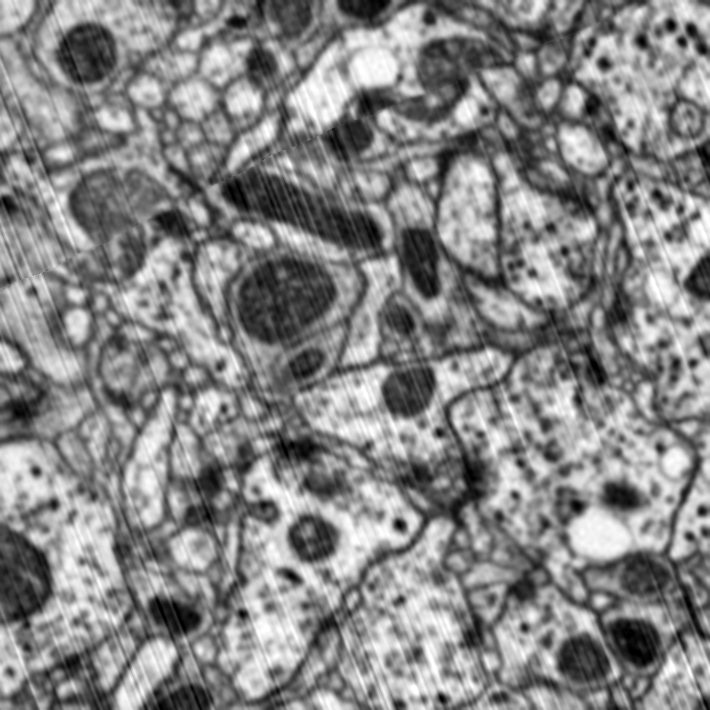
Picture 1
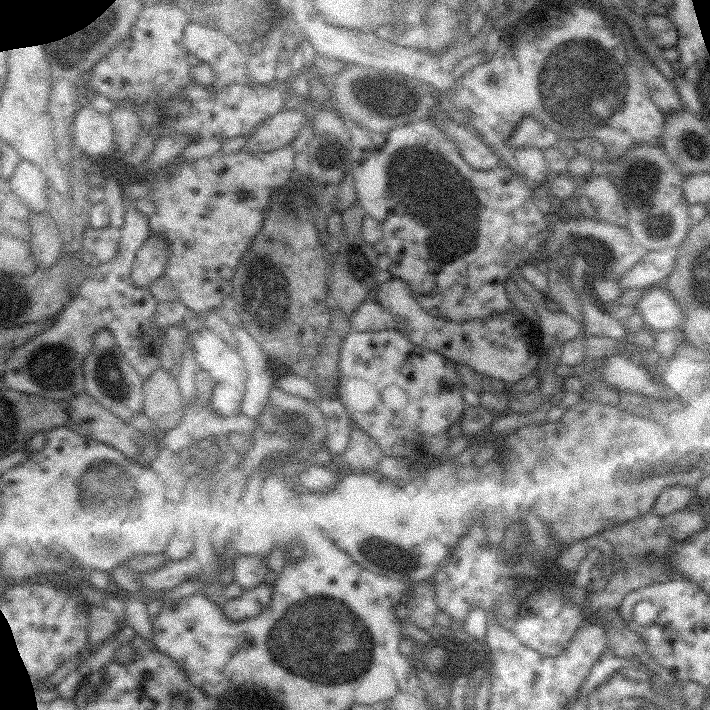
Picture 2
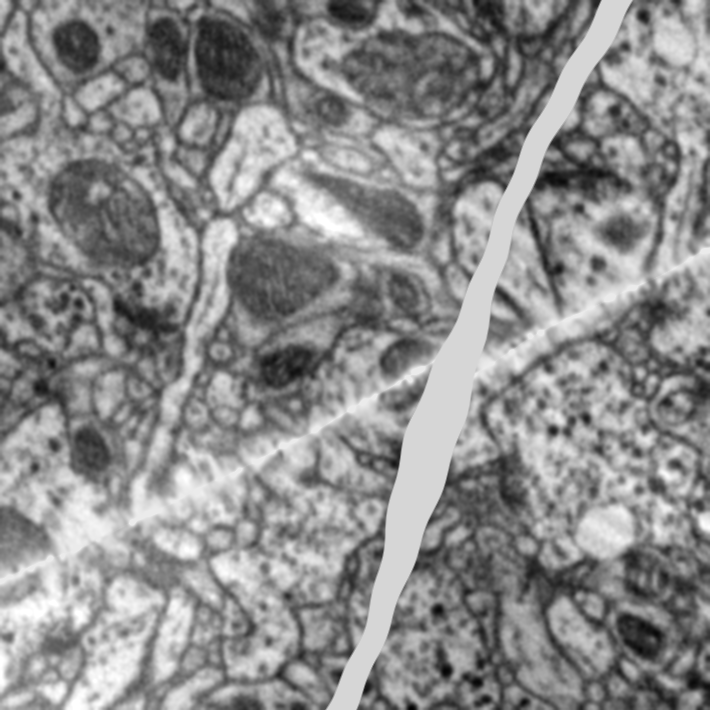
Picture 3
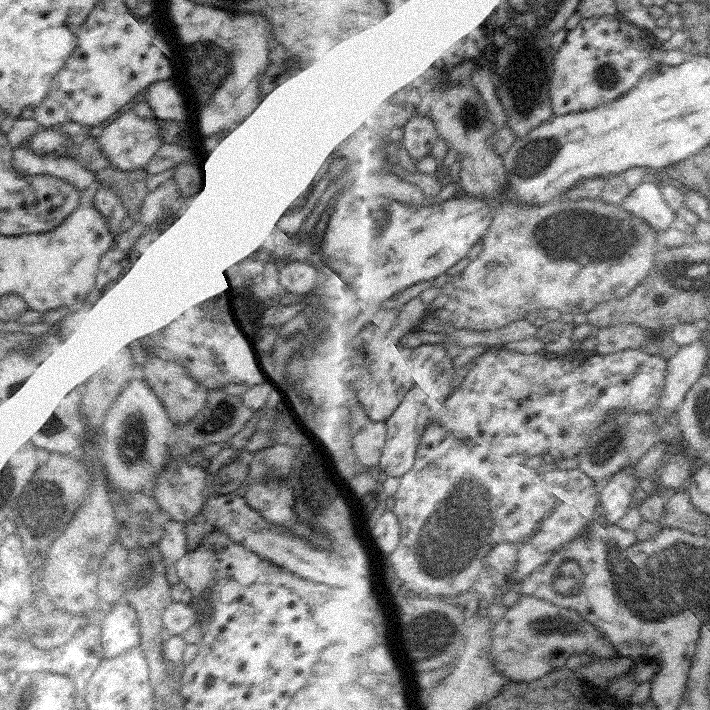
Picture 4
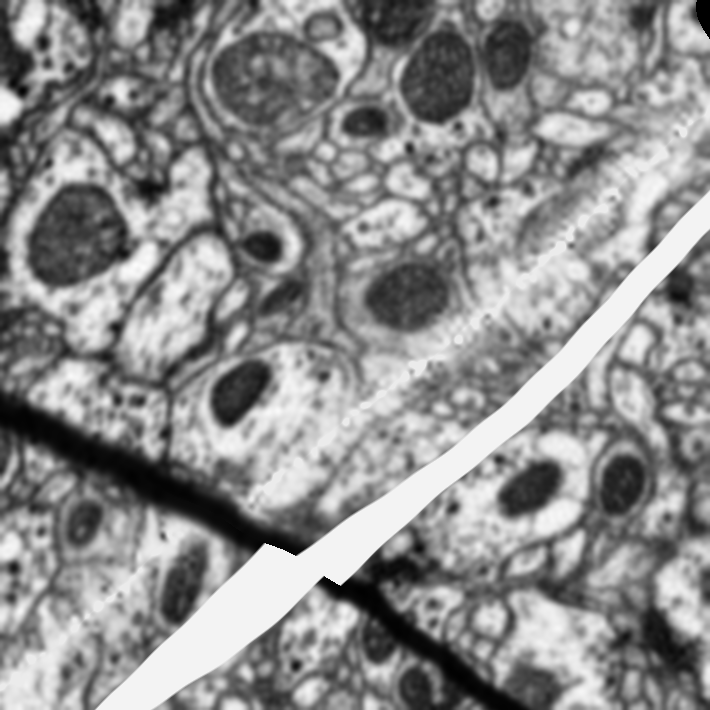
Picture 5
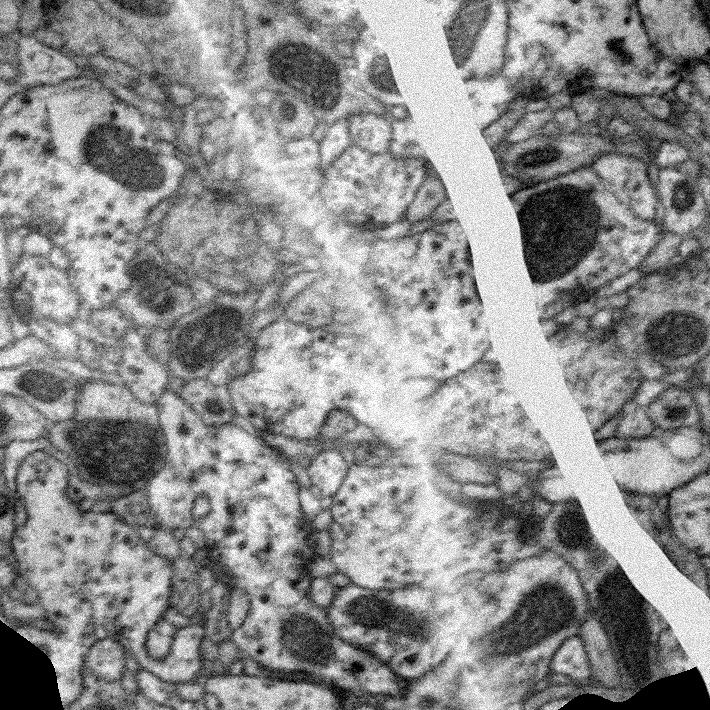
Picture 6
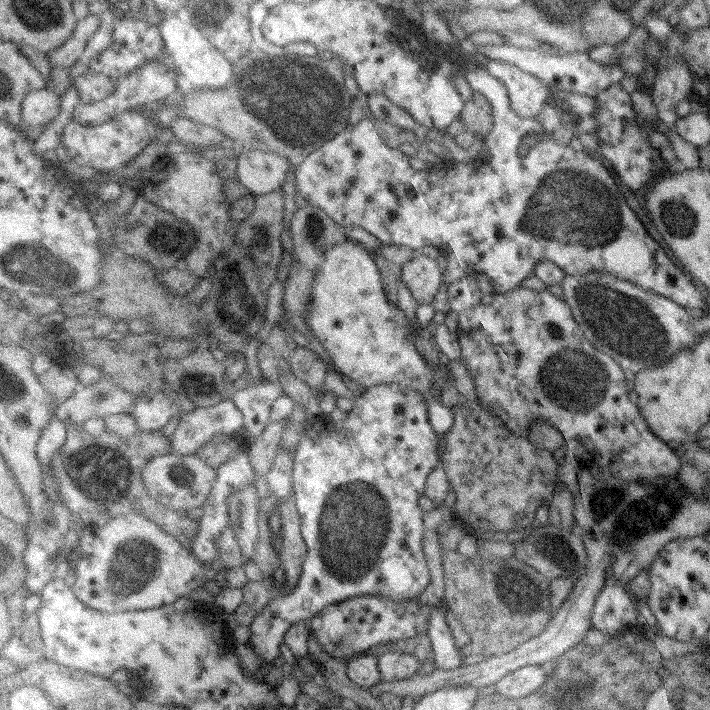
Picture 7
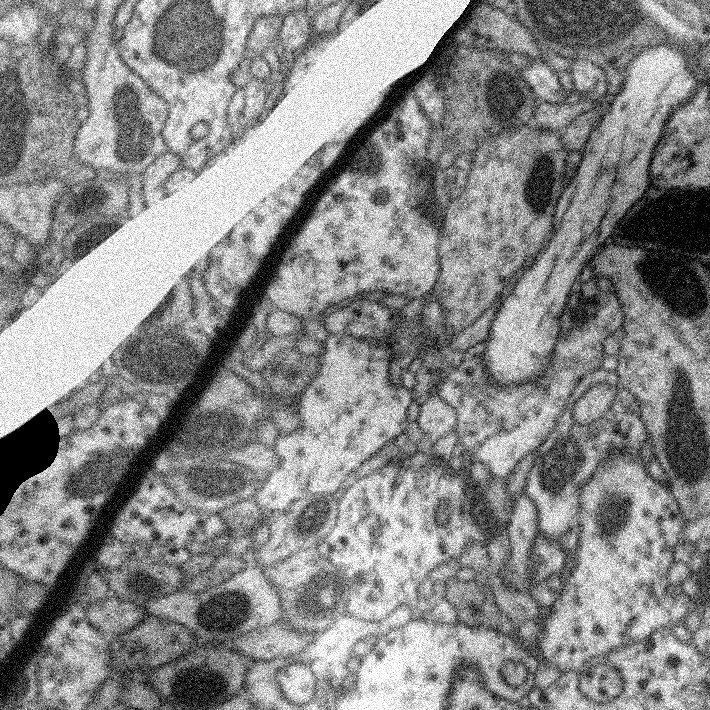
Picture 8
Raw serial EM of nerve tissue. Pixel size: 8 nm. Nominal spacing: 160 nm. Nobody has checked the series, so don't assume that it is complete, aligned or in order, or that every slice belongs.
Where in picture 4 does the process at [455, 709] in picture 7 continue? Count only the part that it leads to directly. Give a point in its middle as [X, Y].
[648, 202]

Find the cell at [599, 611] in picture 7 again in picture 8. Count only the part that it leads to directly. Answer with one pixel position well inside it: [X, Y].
[589, 82]

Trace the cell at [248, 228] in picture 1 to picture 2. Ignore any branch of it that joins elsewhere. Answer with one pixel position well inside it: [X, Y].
[230, 374]

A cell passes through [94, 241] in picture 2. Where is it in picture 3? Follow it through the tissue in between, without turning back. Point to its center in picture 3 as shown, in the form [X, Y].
[163, 137]

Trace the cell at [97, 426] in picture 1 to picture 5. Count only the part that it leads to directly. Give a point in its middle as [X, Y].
[597, 367]

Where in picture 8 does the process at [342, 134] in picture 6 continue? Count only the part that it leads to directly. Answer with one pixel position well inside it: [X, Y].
[155, 173]

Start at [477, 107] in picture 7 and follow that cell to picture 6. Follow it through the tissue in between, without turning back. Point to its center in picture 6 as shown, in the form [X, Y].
[186, 593]

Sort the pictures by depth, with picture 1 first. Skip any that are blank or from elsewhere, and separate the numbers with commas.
1, 3, 5, 2, 4, 8, 6, 7

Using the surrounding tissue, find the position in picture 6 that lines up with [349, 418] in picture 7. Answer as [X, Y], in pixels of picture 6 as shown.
[398, 319]

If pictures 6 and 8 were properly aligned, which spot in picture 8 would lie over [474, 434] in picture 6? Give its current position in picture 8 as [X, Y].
[499, 277]

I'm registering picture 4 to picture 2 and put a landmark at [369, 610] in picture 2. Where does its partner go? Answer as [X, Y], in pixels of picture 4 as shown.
[254, 99]

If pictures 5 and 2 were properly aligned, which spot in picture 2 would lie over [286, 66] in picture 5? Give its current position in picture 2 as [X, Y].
[91, 491]

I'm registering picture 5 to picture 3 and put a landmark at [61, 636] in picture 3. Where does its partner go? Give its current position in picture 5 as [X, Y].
[648, 665]

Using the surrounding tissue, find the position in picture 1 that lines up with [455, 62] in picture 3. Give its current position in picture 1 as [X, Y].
[475, 61]

